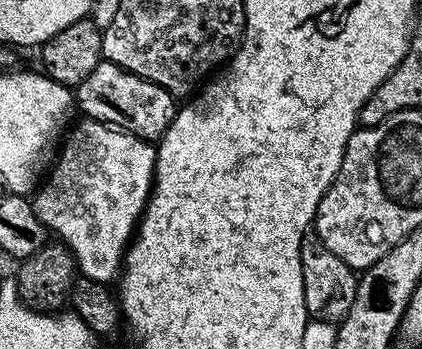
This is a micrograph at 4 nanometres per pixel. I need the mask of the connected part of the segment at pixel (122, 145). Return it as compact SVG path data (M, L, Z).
M85 118L67 132L58 154L43 180L42 186L31 196L30 202L38 221L47 227L59 242L65 243L76 259L79 274L86 279L111 284L124 266L124 254L136 233L156 174L156 147L149 140Z

